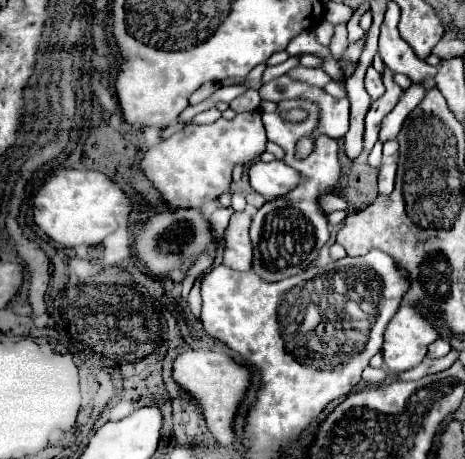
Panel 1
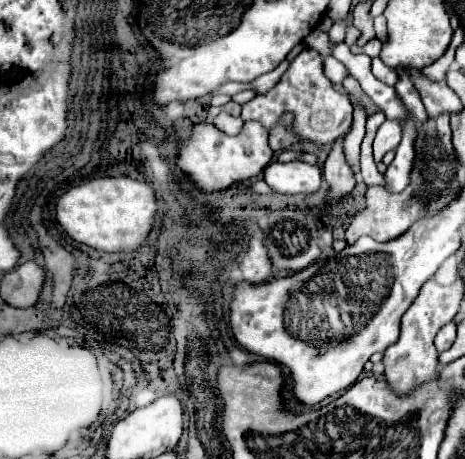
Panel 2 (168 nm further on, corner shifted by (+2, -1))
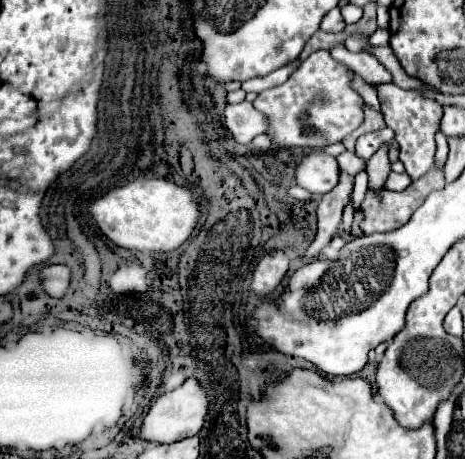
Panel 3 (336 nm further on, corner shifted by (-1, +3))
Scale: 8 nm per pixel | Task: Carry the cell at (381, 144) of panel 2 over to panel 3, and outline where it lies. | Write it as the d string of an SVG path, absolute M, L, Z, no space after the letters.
M379 147L379 151L367 161L367 173L369 173L369 187L373 189L381 189L383 187L383 181L389 173L389 147Z

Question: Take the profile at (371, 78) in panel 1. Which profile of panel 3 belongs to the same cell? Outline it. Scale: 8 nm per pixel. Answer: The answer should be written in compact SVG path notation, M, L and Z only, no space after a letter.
M395 83L375 85L375 89L377 89L385 123L395 131L395 139L401 147L399 161L405 165L405 173L415 181L421 175L425 175L435 163L435 133L439 129L439 119L443 115L441 113L443 109L437 101L433 101L431 97L425 97L421 91L401 89Z

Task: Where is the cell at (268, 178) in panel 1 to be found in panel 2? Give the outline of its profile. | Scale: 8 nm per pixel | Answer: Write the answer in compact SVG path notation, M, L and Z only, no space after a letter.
M304 161L292 163L270 163L264 171L264 181L278 193L314 193L322 185L322 171L318 165L308 165Z

